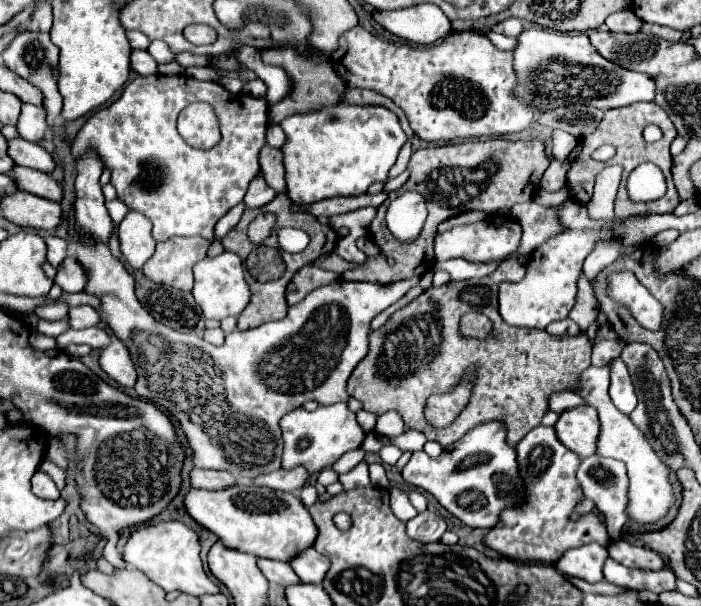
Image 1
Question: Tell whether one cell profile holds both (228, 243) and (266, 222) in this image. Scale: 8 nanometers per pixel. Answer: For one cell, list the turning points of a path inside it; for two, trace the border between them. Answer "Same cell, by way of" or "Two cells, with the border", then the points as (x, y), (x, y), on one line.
Two cells, with the border (256, 247), (252, 242), (249, 242), (247, 230), (249, 224), (262, 211)

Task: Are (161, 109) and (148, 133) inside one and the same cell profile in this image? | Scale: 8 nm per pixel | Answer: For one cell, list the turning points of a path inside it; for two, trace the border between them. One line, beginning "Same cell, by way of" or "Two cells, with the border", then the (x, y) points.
Same cell, by way of (152, 121)

